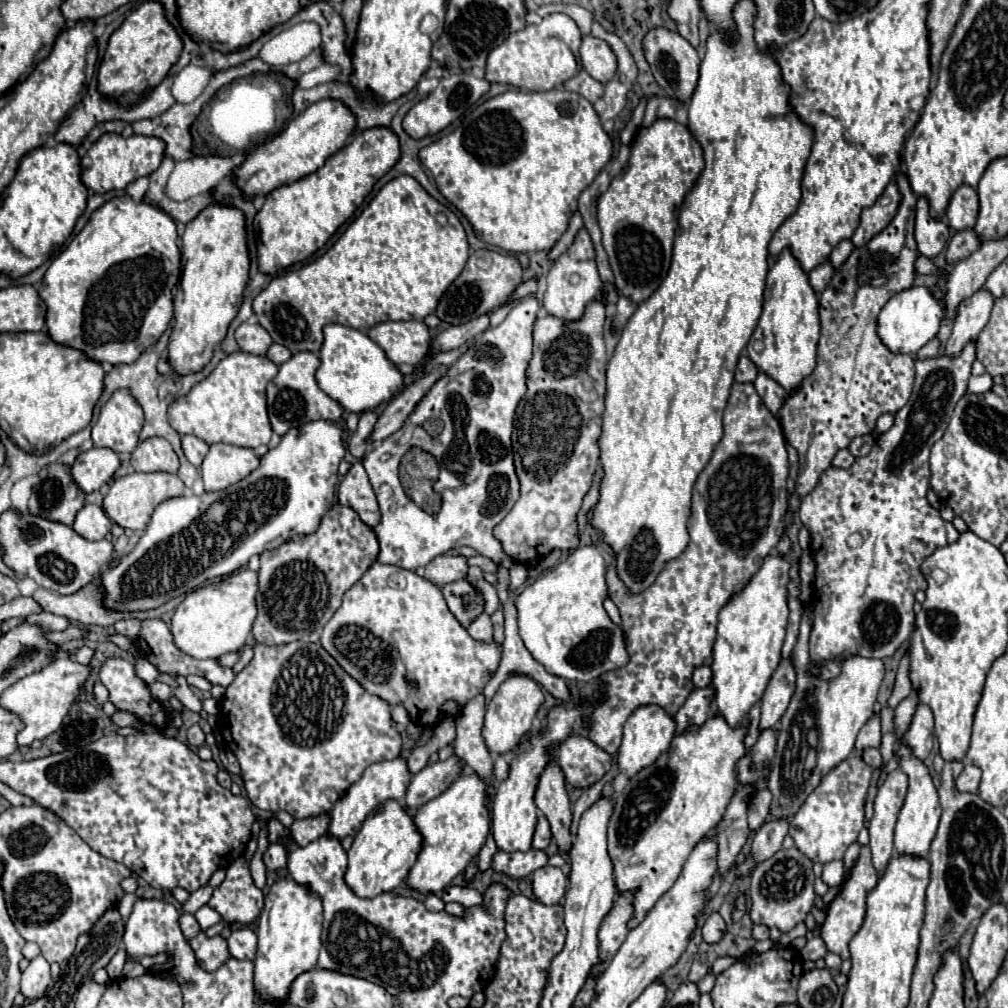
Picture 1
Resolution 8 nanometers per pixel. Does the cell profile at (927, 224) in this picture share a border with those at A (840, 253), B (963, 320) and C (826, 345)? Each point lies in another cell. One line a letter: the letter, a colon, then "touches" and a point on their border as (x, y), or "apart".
A: apart
B: apart
C: touches (914, 226)

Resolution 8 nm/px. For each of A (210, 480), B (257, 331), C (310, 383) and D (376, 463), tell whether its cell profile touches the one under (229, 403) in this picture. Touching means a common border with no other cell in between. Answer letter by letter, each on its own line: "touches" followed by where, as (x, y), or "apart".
A: touches (235, 445)
B: touches (252, 353)
C: touches (266, 402)
D: apart

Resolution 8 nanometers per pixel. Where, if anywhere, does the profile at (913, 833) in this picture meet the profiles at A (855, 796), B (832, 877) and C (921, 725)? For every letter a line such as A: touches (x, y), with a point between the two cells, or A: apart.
A: apart
B: apart
C: touches (910, 751)

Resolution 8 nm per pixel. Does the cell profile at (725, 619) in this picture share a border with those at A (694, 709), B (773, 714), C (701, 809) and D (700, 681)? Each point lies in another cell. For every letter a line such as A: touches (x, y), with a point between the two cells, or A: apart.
A: touches (712, 698)
B: touches (770, 679)
C: touches (727, 723)
D: touches (711, 675)

